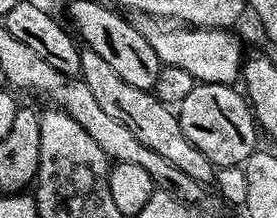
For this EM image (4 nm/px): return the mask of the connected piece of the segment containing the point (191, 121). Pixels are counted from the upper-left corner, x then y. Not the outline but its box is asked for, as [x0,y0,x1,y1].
[175,83,259,168]

